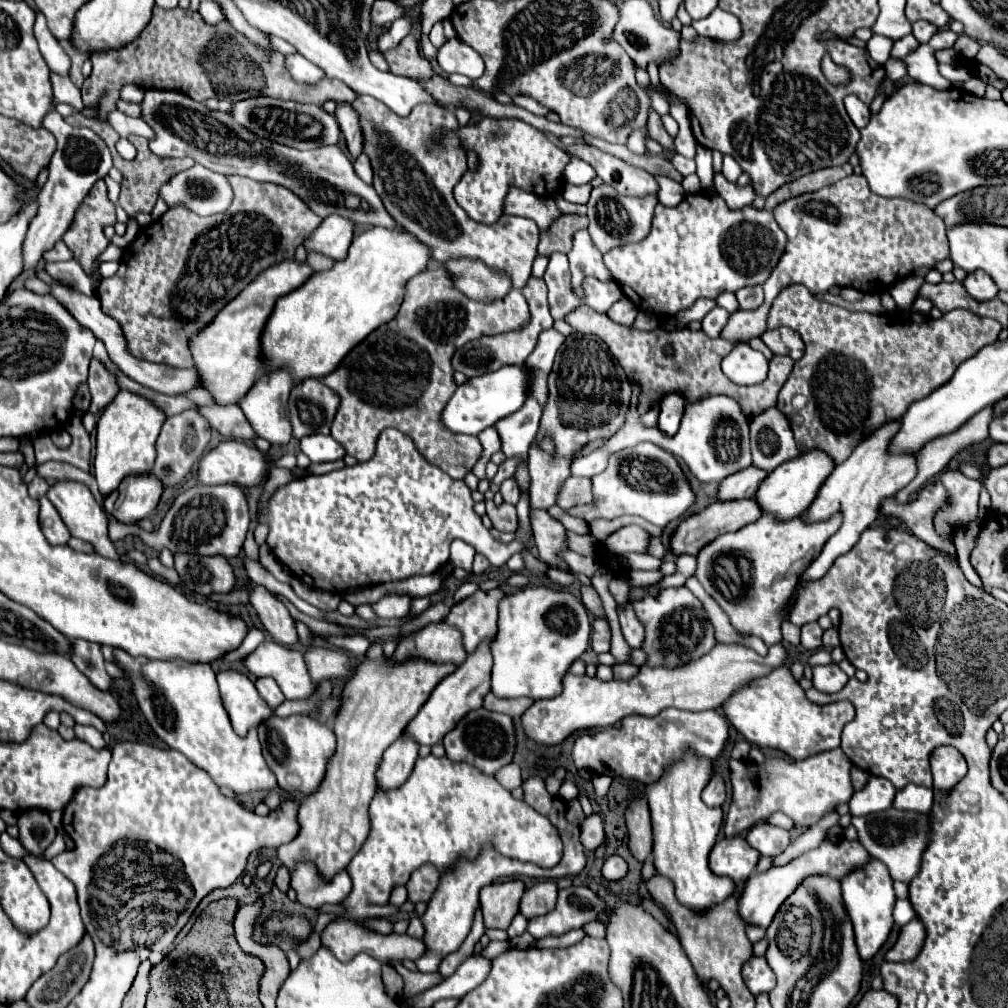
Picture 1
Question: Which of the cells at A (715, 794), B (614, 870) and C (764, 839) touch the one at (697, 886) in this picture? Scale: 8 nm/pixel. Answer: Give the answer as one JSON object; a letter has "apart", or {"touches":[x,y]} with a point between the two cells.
{"A":{"touches":[703,800]},"B":"apart","C":"apart"}

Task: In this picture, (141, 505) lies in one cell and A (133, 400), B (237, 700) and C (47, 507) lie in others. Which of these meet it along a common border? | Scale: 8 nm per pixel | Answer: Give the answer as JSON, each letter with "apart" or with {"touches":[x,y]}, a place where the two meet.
{"A":{"touches":[125,477]},"B":"apart","C":"apart"}

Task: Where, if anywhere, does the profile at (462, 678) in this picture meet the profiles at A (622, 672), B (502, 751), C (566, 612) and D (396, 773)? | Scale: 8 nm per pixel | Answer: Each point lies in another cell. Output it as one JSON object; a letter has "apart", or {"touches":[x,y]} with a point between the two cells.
{"A":"apart","B":{"touches":[459,721]},"C":{"touches":[492,661]},"D":{"touches":[413,738]}}

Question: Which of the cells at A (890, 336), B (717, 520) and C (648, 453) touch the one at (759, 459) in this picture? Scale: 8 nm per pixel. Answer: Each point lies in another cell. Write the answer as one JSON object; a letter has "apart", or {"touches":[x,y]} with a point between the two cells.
{"A":{"touches":[790,426]},"B":"apart","C":"apart"}

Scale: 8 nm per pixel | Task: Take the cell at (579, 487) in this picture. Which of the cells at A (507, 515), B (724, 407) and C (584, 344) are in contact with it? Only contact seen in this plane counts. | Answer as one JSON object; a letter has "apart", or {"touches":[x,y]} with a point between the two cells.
{"A":"apart","B":{"touches":[581,476]},"C":{"touches":[560,489]}}

